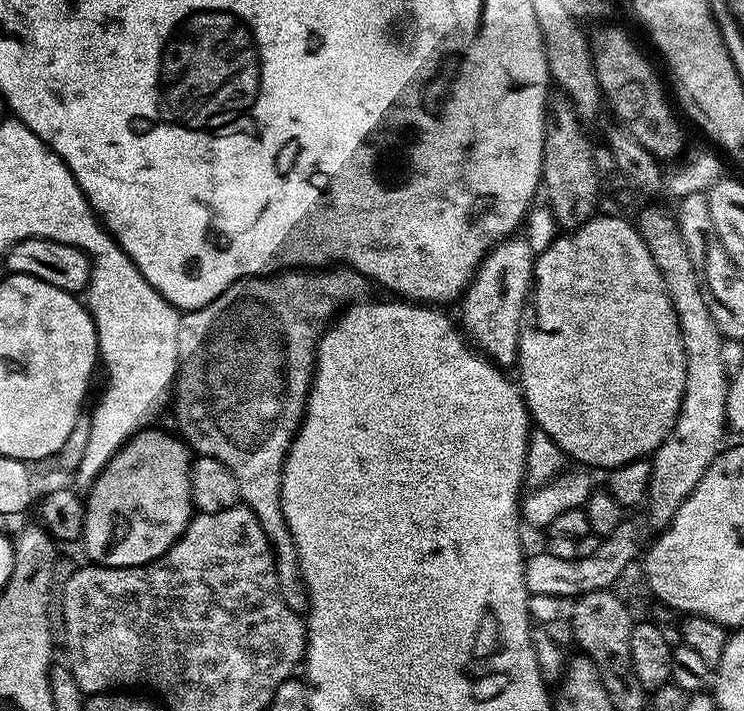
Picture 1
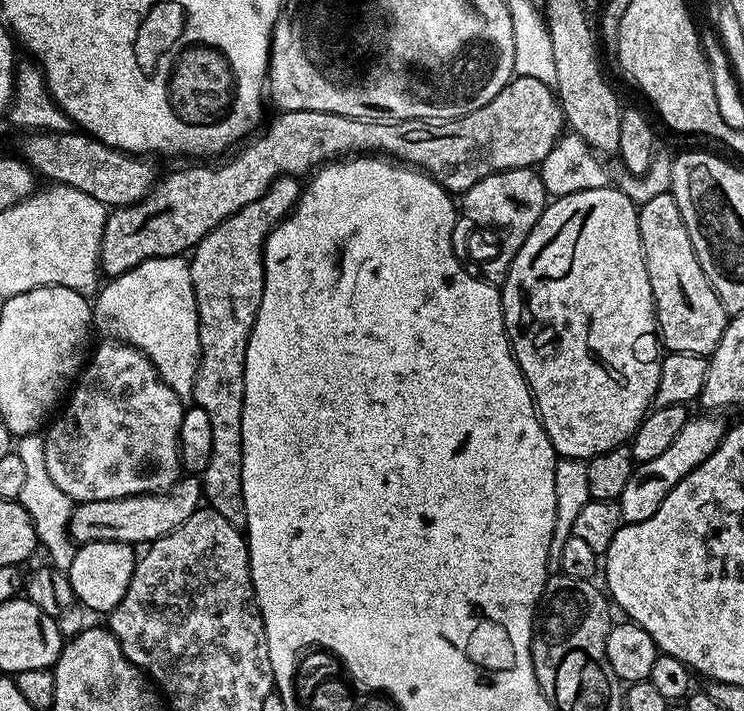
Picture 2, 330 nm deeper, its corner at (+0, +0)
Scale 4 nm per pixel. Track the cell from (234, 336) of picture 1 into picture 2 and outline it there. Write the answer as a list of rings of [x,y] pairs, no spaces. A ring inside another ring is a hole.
[[[280,176],[270,186],[270,190],[266,190],[266,194],[262,194],[262,198],[258,198],[256,202],[250,202],[250,206],[242,206],[242,210],[238,210],[238,214],[234,214],[230,218],[226,218],[214,230],[210,230],[210,234],[206,234],[206,238],[202,238],[202,242],[198,242],[196,247],[190,253],[190,274],[194,282],[194,294],[196,295],[196,305],[198,306],[198,318],[200,319],[200,365],[198,366],[198,374],[196,381],[192,387],[192,399],[195,407],[206,410],[206,414],[210,418],[210,435],[214,438],[214,446],[210,450],[210,462],[206,466],[206,470],[202,474],[202,496],[206,501],[207,507],[218,510],[218,514],[222,514],[222,518],[226,518],[226,522],[230,522],[230,526],[243,529],[248,523],[246,518],[246,510],[244,509],[244,499],[242,498],[242,406],[244,405],[244,363],[246,362],[246,346],[248,339],[252,333],[254,326],[254,318],[258,314],[258,306],[262,302],[262,290],[264,289],[264,243],[273,228],[295,208],[296,203],[300,200],[302,184],[297,177]]]

